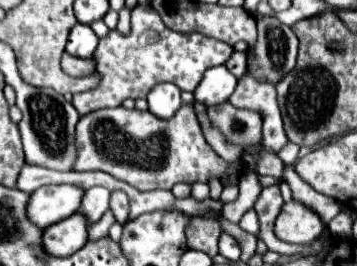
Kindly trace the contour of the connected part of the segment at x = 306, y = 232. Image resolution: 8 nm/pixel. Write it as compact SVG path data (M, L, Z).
M290 200L282 206L276 218L276 236L290 244L306 244L316 240L326 230L326 224L312 208Z

